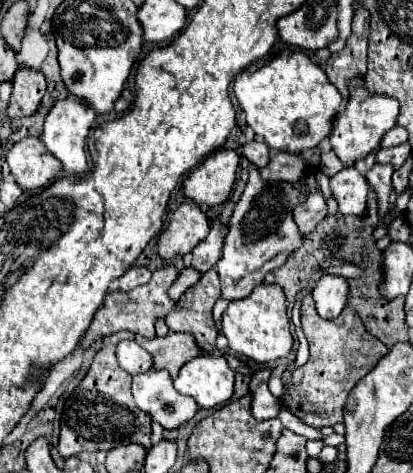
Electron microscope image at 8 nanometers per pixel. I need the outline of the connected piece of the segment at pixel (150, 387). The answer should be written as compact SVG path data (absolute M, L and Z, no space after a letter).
M148 370L134 376L132 394L138 408L146 410L166 430L186 424L198 412L198 404L192 398L176 392L166 370Z

